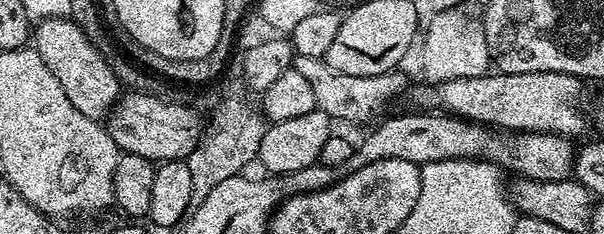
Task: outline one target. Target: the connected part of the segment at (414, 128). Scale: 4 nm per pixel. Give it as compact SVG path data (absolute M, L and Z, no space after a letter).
M416 111L410 116L395 116L383 124L378 123L369 130L374 132L367 133L365 141L354 147L351 158L347 158L343 166L329 168L318 162L307 166L307 170L292 172L284 177L286 193L313 192L316 188L326 188L349 172L387 158L403 158L403 162L418 166L450 158L480 158L505 170L514 168L517 174L530 180L568 180L573 176L575 144L568 136L557 136L554 132L506 132L488 126L470 126L441 114Z

